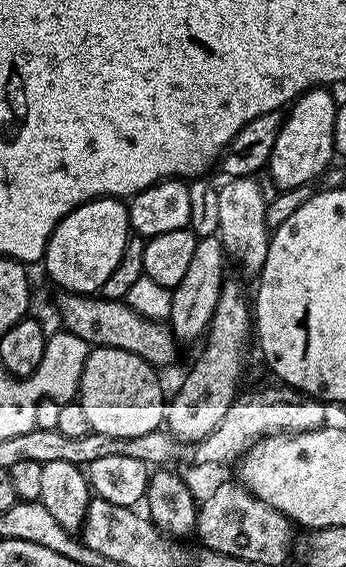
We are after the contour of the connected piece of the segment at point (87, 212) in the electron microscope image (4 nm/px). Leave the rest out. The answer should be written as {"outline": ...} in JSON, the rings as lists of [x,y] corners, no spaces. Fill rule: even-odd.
{"outline":[[[123,199],[87,200],[58,222],[58,226],[52,232],[52,237],[48,239],[48,245],[44,247],[42,267],[48,271],[49,278],[57,284],[57,289],[81,294],[99,293],[106,278],[110,278],[114,266],[118,266],[118,258],[122,258],[122,250],[126,246],[129,235],[128,205]]]}

